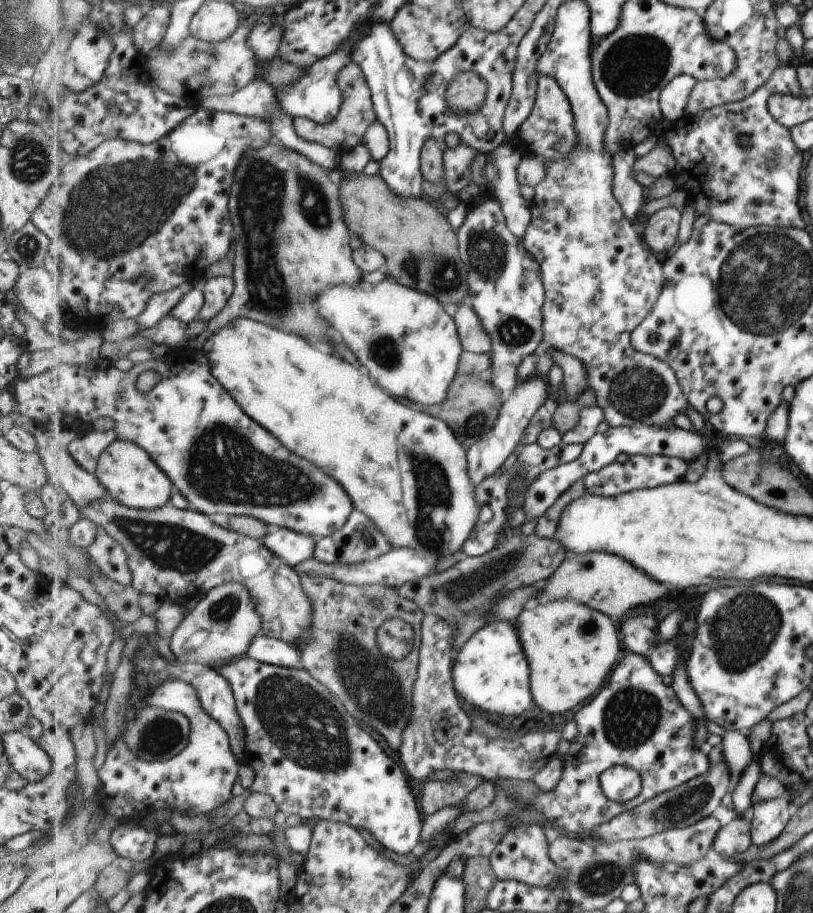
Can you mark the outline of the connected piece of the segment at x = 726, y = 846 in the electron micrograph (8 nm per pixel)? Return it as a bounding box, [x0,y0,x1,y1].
[713,815,750,860]

